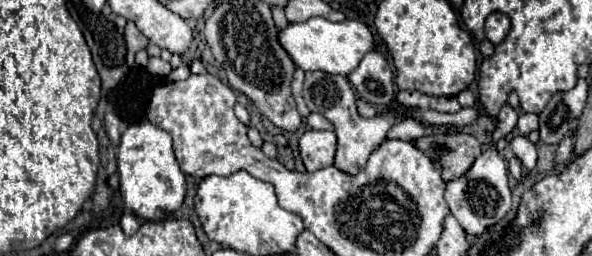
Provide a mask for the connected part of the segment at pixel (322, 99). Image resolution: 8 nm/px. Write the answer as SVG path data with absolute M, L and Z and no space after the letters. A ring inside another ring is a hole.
M307 72L305 74L305 86L303 86L305 104L309 110L323 114L327 120L333 122L335 134L337 134L337 154L335 154L335 168L345 174L357 174L365 168L371 152L385 140L387 130L391 124L403 120L403 114L391 116L391 114L379 114L371 120L361 118L357 114L355 106L355 92L345 76L331 76L325 72Z

